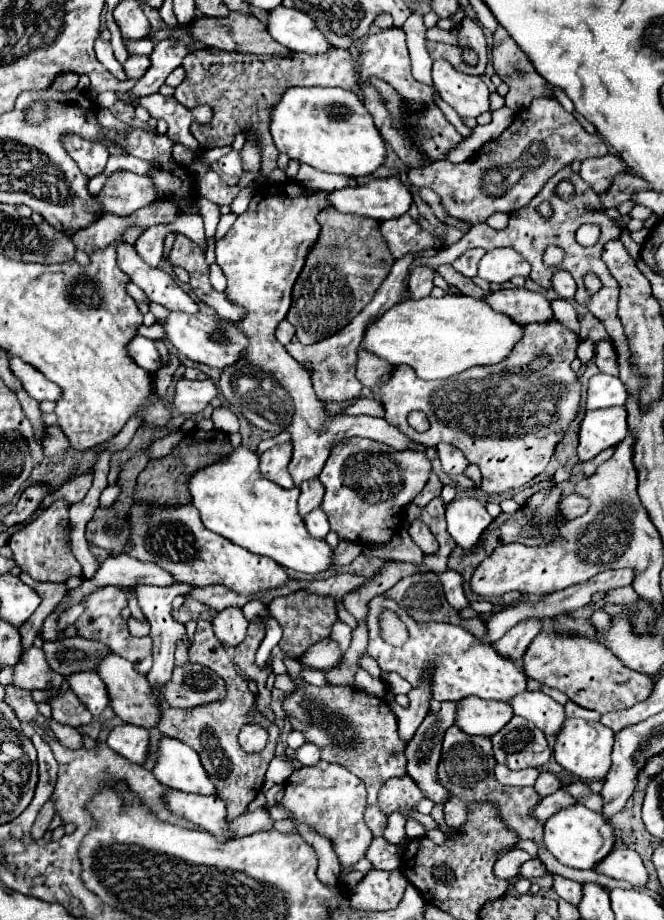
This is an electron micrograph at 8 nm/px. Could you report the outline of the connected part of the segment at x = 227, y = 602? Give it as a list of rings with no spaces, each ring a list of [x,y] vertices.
[[[212,586],[210,590],[204,590],[204,588],[192,588],[184,598],[194,598],[214,610],[224,610],[226,606],[244,606],[250,598],[244,598],[244,596],[238,596],[238,594],[232,594],[230,590],[224,590],[224,586]]]

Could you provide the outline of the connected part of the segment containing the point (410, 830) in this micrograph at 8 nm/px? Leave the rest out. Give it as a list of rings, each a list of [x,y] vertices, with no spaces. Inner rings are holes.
[[[408,818],[408,822],[406,822],[406,834],[408,834],[408,838],[420,838],[420,836],[426,834],[426,828],[418,820]]]

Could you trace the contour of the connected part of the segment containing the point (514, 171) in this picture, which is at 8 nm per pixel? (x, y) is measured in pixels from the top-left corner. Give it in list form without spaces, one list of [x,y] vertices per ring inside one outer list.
[[[534,98],[532,104],[526,110],[522,110],[520,114],[516,114],[514,122],[496,140],[486,142],[472,160],[466,160],[462,164],[436,160],[424,168],[410,170],[408,182],[416,188],[420,188],[420,186],[432,188],[440,196],[440,202],[442,202],[444,210],[448,212],[448,216],[474,226],[474,224],[486,222],[486,218],[496,212],[514,214],[516,210],[520,210],[524,204],[528,204],[540,192],[544,182],[556,170],[564,168],[574,158],[582,162],[584,158],[590,158],[594,154],[606,154],[606,152],[608,152],[608,146],[604,144],[600,134],[588,134],[580,126],[580,122],[560,106],[560,102],[556,98]]]

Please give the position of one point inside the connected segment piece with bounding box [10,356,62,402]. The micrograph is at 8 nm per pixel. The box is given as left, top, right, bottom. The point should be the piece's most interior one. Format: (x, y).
(35, 383)

